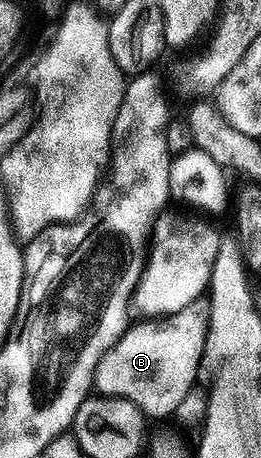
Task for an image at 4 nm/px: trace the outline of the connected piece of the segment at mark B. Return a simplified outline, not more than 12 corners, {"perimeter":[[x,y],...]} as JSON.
{"perimeter":[[211,306],[143,318],[95,368],[98,395],[144,417],[182,406]]}

